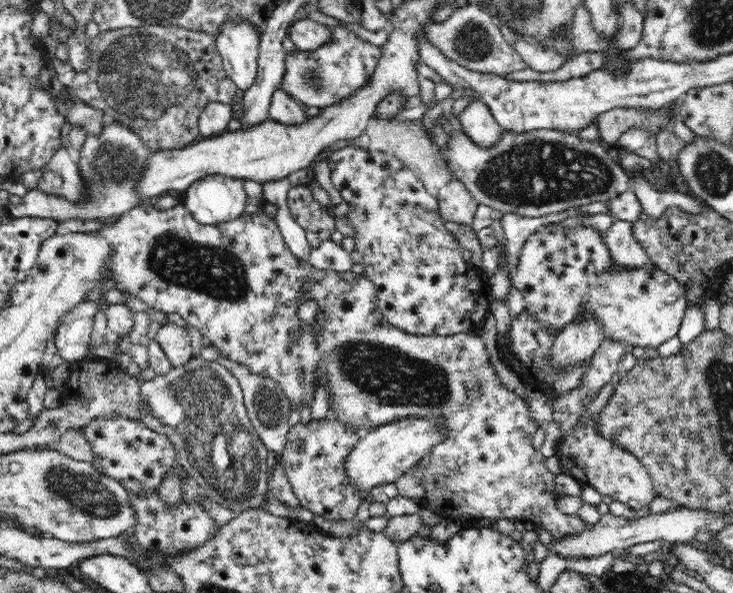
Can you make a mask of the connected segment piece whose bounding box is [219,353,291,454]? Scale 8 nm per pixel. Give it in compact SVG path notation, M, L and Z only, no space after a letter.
M221 355L219 362L223 364L235 377L243 392L243 401L247 410L248 418L253 428L268 450L277 454L285 447L287 434L290 430L288 417L290 416L290 399L286 397L278 383L268 377L256 375L246 365L236 363L232 359Z

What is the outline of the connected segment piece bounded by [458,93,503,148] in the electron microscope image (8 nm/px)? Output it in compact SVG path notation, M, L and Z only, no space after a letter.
M472 93L472 102L458 116L465 135L478 146L490 148L500 140L503 128L492 116L491 110Z

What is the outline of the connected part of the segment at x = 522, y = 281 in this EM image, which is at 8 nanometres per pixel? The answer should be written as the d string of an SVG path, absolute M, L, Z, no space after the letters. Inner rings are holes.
M549 224L532 234L518 256L516 274L511 279L512 284L524 297L524 309L528 309L536 317L536 321L544 325L550 333L558 334L570 321L590 315L604 325L604 337L624 341L628 348L641 346L658 349L666 340L678 334L684 313L690 306L685 296L685 288L655 264L644 268L615 266L611 262L610 251L604 238L596 229L580 225L576 229L566 231Z

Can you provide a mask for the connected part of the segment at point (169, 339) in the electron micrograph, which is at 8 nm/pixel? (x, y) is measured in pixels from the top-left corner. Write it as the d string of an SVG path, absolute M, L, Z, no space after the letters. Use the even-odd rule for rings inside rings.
M167 323L161 326L157 335L156 341L174 367L179 367L193 358L190 334L186 328Z

